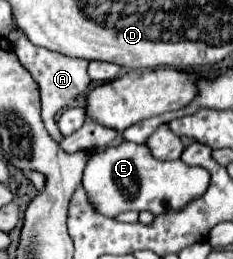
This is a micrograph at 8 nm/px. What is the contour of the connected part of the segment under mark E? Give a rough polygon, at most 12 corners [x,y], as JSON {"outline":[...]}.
{"outline":[[145,145],[95,151],[83,189],[97,213],[177,211],[209,185],[203,167]]}

